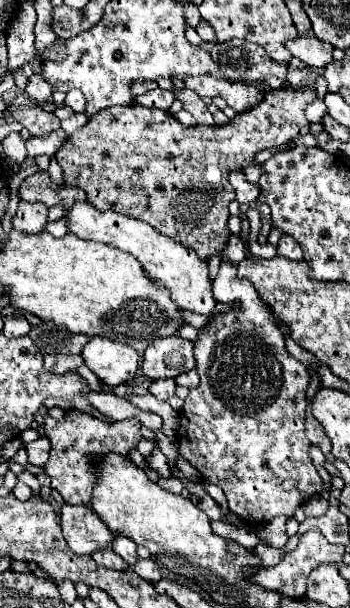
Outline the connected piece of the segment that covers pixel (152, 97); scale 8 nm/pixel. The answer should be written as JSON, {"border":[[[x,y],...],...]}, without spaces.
{"border":[[[161,88],[149,90],[149,94],[133,98],[135,104],[143,104],[143,106],[149,106],[149,108],[159,108],[159,110],[169,110],[173,100],[175,100],[175,96],[167,90],[161,90]]]}

